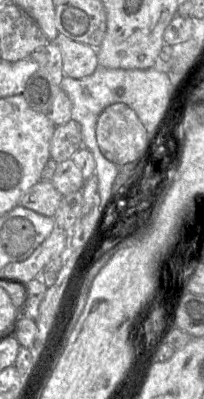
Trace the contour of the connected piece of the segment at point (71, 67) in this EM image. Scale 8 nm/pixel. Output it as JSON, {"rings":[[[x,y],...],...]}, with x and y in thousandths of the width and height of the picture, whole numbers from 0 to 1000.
{"rings":[[[294,85],[250,103],[299,125],[319,190],[402,198],[451,188],[480,170],[475,123],[451,115],[358,103]]]}

